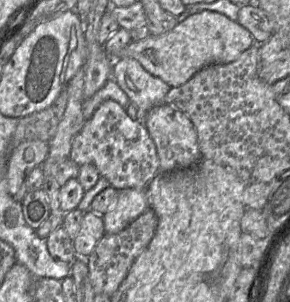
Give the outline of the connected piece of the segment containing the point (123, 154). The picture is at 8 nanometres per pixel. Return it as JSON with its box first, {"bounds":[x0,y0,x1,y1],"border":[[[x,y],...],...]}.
{"bounds":[69,100,160,190],"border":[[[105,100],[95,110],[92,117],[85,121],[81,130],[71,142],[69,159],[77,165],[92,164],[100,177],[105,178],[109,185],[116,190],[128,188],[145,189],[148,183],[160,173],[160,163],[156,146],[150,137],[147,128],[136,119],[131,119],[119,103],[114,100]]]}

